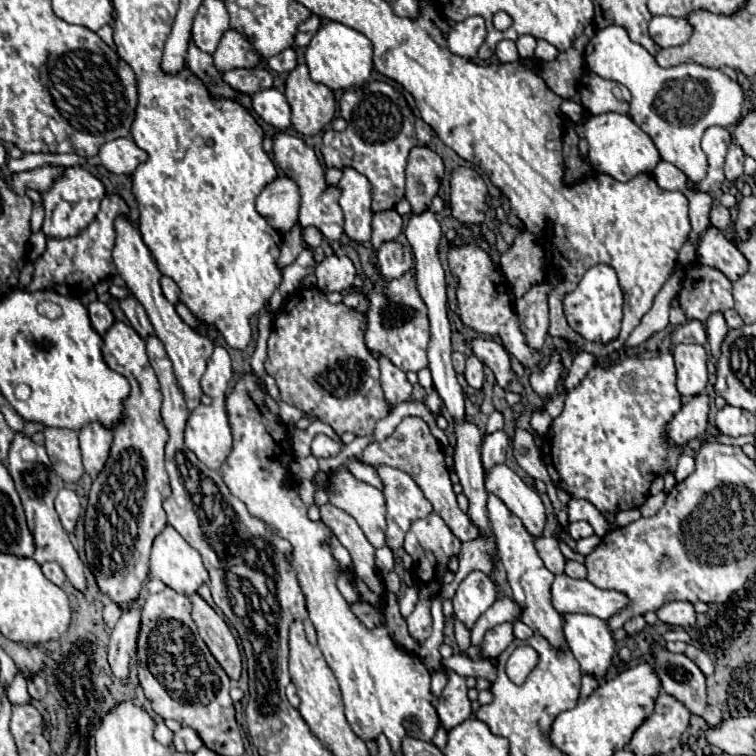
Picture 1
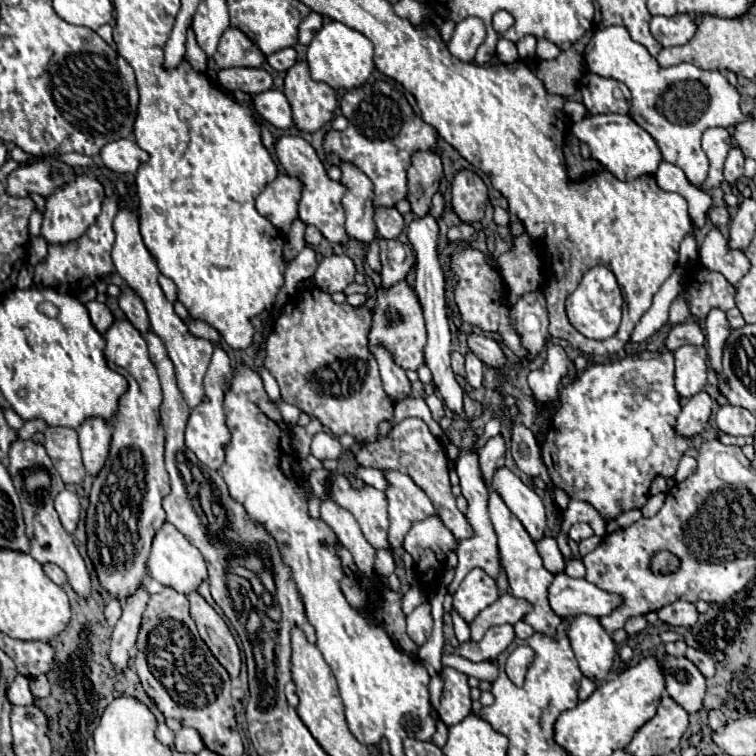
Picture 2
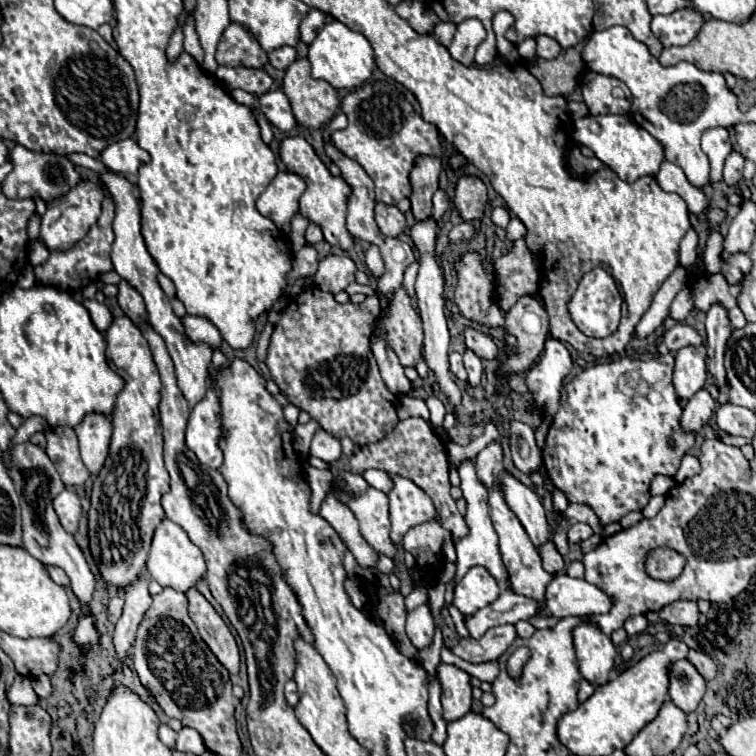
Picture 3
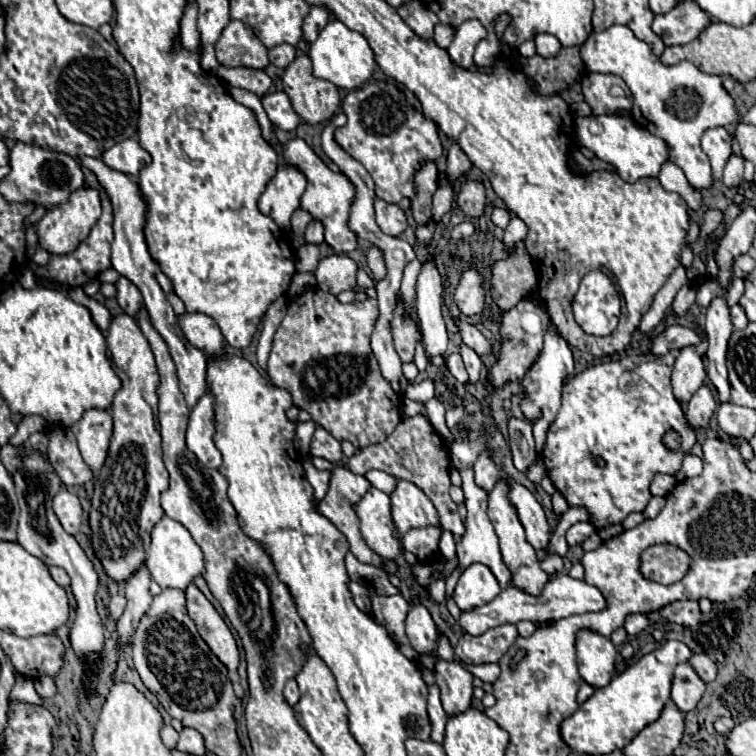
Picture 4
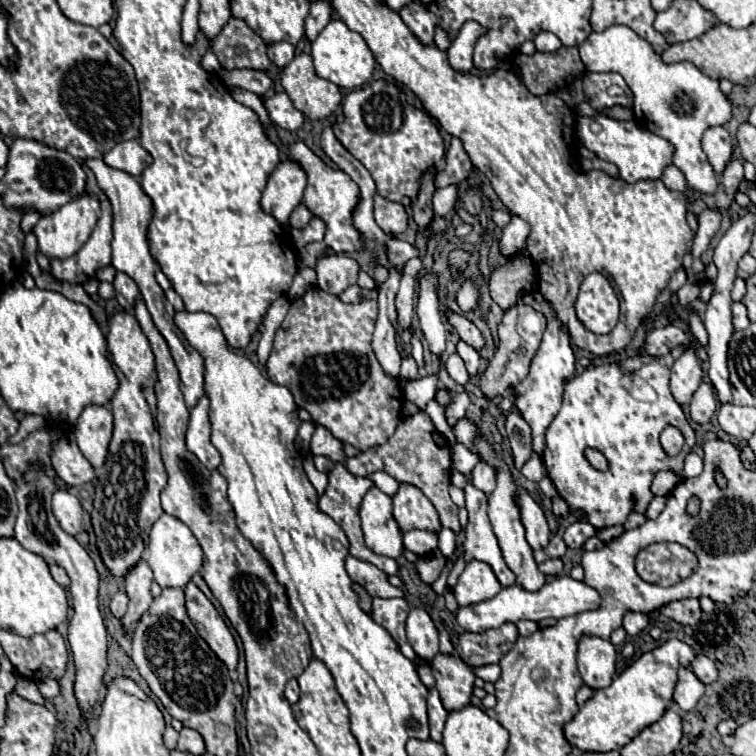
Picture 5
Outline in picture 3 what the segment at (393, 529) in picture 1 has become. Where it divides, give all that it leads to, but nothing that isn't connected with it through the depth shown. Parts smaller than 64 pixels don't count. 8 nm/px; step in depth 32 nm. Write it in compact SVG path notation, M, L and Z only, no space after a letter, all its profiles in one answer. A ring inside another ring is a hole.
M390 474L390 480L394 482L392 490L388 492L390 522L392 522L390 538L396 546L400 546L404 534L412 526L436 518L436 510L426 492L420 490L410 478L404 478L400 474Z

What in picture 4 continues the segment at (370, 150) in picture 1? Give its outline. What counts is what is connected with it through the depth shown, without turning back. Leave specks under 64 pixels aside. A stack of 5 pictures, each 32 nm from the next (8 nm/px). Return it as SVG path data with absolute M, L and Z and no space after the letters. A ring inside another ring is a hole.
M370 80L362 88L352 90L342 100L342 112L348 116L348 124L338 128L334 138L342 150L368 170L376 184L376 196L390 204L398 204L404 196L412 198L412 172L416 172L422 160L438 160L442 156L436 124L424 120L392 82Z

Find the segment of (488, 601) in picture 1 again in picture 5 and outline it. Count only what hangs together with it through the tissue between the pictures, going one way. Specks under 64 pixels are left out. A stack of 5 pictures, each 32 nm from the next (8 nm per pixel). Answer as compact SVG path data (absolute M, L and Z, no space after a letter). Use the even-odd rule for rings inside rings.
M472 560L470 564L466 564L462 576L458 578L454 596L456 602L464 608L494 598L498 590L500 590L500 582L496 580L492 568L488 568L488 564L484 562Z

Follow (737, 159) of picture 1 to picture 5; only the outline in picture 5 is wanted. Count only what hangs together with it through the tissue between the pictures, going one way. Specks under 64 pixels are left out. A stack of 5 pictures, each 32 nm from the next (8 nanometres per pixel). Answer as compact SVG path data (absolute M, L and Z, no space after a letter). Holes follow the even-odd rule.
M732 158L732 160L728 162L724 174L722 174L722 184L724 184L726 192L728 192L728 194L734 194L734 192L738 190L738 186L740 186L742 180L744 180L744 174L742 174L742 162L736 160L736 158Z

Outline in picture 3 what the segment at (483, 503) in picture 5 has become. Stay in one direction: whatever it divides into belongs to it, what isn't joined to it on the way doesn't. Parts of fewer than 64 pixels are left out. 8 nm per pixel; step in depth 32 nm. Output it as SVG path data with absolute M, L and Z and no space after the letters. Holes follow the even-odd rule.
M466 458L460 462L458 466L458 474L460 474L460 488L464 492L464 498L468 502L468 512L466 512L466 524L470 528L470 534L462 540L456 542L456 554L458 554L458 562L456 562L456 576L454 576L454 582L458 584L458 580L472 568L472 566L482 566L486 568L496 580L504 580L506 578L506 568L502 564L502 558L500 558L500 550L498 550L498 536L494 532L494 526L490 522L490 516L488 516L488 488L478 480L478 474L476 474L476 460L474 458Z

